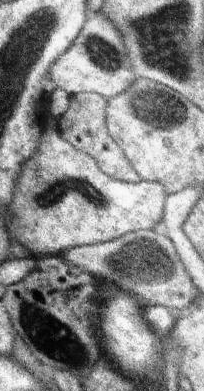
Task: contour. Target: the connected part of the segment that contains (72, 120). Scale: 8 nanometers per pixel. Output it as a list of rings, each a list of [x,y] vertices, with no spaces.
[[[90,92],[71,94],[69,108],[64,114],[56,118],[57,131],[78,151],[93,157],[106,175],[123,182],[138,183],[141,179],[140,175],[136,173],[133,165],[128,161],[126,154],[118,147],[118,144],[108,133],[106,108],[107,99],[101,95],[91,94]]]

